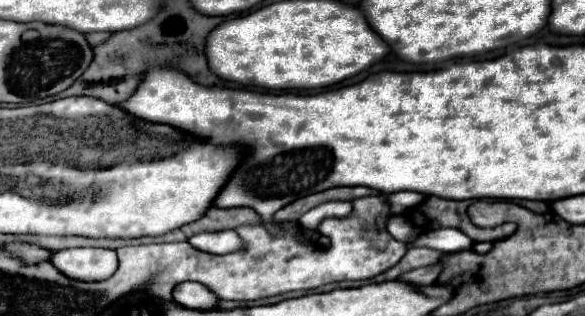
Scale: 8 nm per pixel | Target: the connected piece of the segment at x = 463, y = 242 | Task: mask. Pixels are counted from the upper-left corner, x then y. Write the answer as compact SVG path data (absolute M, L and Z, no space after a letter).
M440 228L440 230L428 232L426 236L420 236L416 242L408 243L407 246L408 249L411 247L436 248L446 254L454 254L460 250L468 250L472 246L472 240L456 228Z

